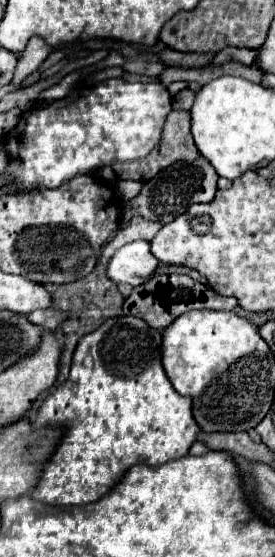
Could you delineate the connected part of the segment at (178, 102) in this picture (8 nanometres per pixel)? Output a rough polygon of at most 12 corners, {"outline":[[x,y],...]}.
{"outline":[[189,88],[173,98],[175,110],[191,110],[195,92]]}

